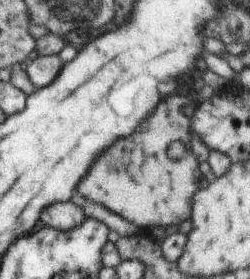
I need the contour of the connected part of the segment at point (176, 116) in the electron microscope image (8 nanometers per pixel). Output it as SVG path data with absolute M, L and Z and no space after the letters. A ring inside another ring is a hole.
M167 95L155 115L149 115L145 121L145 129L141 127L141 131L133 131L133 135L109 147L109 151L93 163L93 171L77 183L77 193L86 201L99 203L115 215L131 221L138 228L165 228L190 219L192 198L197 190L208 186L191 155L190 119L183 111L183 107L191 102L183 95ZM171 141L180 141L184 145L185 153L179 160L171 160L165 154Z

